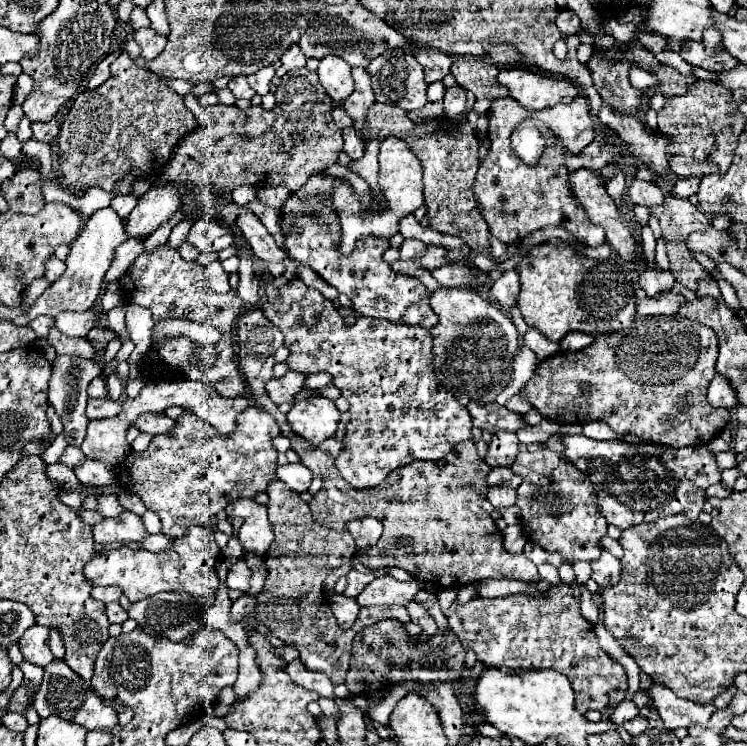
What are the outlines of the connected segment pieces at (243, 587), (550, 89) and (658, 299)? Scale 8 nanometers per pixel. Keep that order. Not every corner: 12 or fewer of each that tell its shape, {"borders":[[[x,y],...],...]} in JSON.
{"borders":[[[245,560],[229,568],[225,584],[245,594],[251,570]],[[501,68],[497,80],[527,110],[571,102],[571,80],[527,68]],[[661,292],[637,302],[637,314],[675,314],[683,294]]]}

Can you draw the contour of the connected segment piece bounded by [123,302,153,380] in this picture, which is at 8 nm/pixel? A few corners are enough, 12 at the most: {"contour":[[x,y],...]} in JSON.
{"contour":[[123,304],[135,350],[129,356],[129,380],[139,378],[151,348],[151,312]]}

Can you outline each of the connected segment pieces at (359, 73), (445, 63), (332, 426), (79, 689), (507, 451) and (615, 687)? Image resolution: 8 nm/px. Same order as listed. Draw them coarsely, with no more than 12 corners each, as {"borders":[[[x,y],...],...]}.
{"borders":[[[353,68],[355,92],[343,108],[363,140],[375,96],[363,68]],[[427,48],[415,54],[425,80],[443,80],[451,72],[451,56]],[[333,400],[293,404],[287,422],[317,446],[335,434],[341,412]],[[63,660],[45,666],[33,706],[87,730],[113,730],[117,712]],[[495,432],[485,462],[511,466],[519,452],[513,432]],[[567,584],[545,600],[455,602],[477,660],[565,674],[581,714],[609,716],[627,674]]]}

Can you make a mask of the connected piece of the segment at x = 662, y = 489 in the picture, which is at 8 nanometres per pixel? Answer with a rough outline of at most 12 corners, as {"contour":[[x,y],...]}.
{"contour":[[565,436],[621,530],[697,520],[721,482],[705,446]]}

